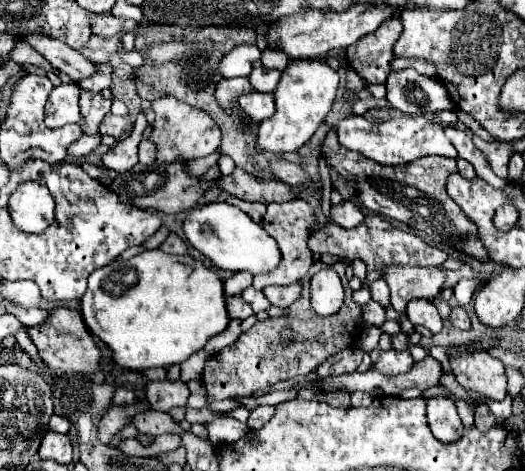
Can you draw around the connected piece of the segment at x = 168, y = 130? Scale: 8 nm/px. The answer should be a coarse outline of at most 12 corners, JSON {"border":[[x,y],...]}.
{"border":[[172,95],[152,101],[156,161],[198,159],[220,147],[206,111]]}

